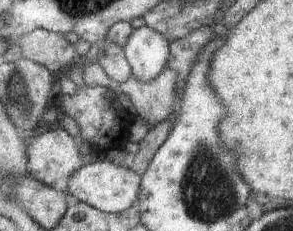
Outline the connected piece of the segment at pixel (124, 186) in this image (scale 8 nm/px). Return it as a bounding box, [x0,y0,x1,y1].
[66,157,141,213]

